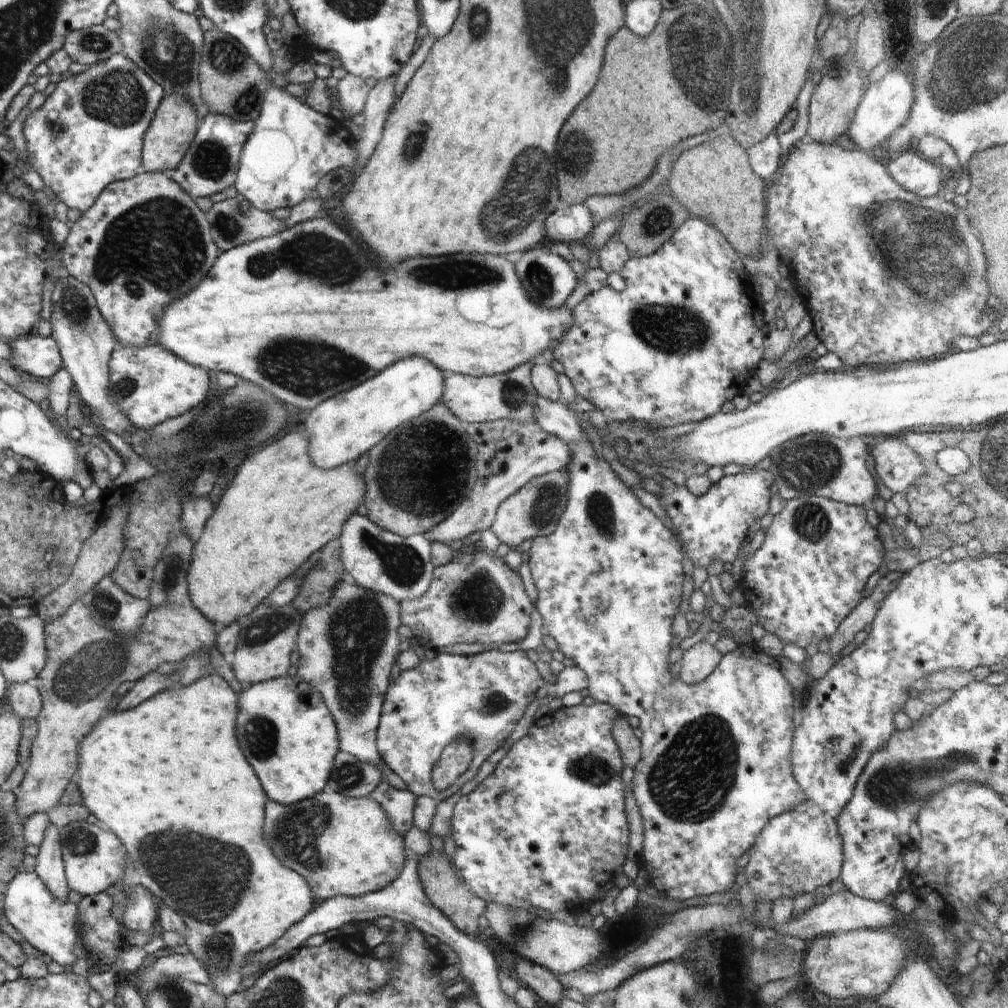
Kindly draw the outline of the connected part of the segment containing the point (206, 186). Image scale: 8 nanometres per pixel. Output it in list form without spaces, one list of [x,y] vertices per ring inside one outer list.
[[[208,113],[197,130],[196,138],[180,165],[172,170],[174,178],[194,198],[212,196],[226,186],[237,182],[236,170],[240,170],[241,153],[245,142],[252,135],[255,122],[242,122],[218,113]]]

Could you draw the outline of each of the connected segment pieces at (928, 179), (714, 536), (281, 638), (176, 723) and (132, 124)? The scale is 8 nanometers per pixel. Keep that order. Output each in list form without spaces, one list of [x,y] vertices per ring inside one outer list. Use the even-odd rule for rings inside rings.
[[[914,149],[892,157],[885,165],[902,188],[919,197],[933,197],[941,189],[944,176],[940,167]]]
[[[744,468],[735,475],[726,475],[712,483],[704,494],[695,496],[685,485],[676,485],[669,477],[665,477],[660,483],[658,499],[671,518],[694,567],[707,569],[712,562],[733,563],[738,558],[740,546],[746,546],[746,539],[759,520],[768,513],[772,481],[769,470]]]
[[[292,602],[275,607],[261,603],[246,615],[241,624],[241,631],[231,668],[236,680],[243,686],[250,686],[262,680],[287,676],[290,668],[290,654],[296,650],[296,636],[300,636],[303,612]]]
[[[216,672],[213,675],[206,674],[191,685],[178,686],[168,690],[162,692],[162,694],[156,694],[148,702],[142,702],[142,706],[136,705],[132,709],[122,710],[122,712],[115,710],[112,714],[106,715],[104,719],[100,720],[81,744],[81,750],[79,751],[80,766],[77,770],[76,781],[82,793],[82,805],[91,814],[94,814],[109,831],[117,834],[117,837],[124,843],[128,858],[131,858],[134,868],[137,870],[137,882],[140,883],[140,886],[150,890],[155,897],[158,897],[164,904],[168,904],[172,910],[175,910],[182,917],[186,925],[186,932],[183,936],[189,952],[201,963],[204,963],[204,968],[210,970],[212,988],[228,999],[229,996],[236,993],[240,982],[242,982],[243,977],[240,972],[247,964],[247,959],[251,955],[270,948],[292,926],[308,916],[308,913],[314,909],[313,891],[301,874],[284,868],[274,858],[272,850],[262,844],[262,820],[264,820],[264,804],[268,802],[268,796],[264,794],[264,790],[260,786],[260,780],[256,778],[252,766],[242,756],[242,752],[238,748],[238,742],[236,742],[234,726],[236,726],[236,712],[238,712],[238,706],[236,706],[238,696],[232,692],[226,680]]]
[[[123,54],[97,62],[79,74],[65,75],[54,92],[47,96],[44,105],[35,108],[24,122],[23,134],[30,154],[27,162],[42,177],[44,185],[49,186],[68,208],[83,213],[96,204],[100,194],[114,181],[128,180],[145,171],[141,158],[145,134],[165,93],[161,84],[154,82],[149,74]]]

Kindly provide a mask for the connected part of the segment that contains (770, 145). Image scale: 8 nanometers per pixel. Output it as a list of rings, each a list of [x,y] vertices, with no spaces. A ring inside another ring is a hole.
[[[776,129],[769,132],[760,142],[747,149],[747,157],[752,167],[752,172],[764,182],[771,182],[775,172],[781,165],[780,141]]]

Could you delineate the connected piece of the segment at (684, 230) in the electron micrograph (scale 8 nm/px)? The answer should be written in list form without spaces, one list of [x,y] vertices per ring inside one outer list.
[[[690,216],[656,252],[643,257],[630,257],[625,262],[618,272],[626,284],[624,290],[619,292],[606,285],[600,290],[589,292],[584,300],[571,310],[574,322],[553,348],[555,360],[564,366],[563,373],[572,381],[579,398],[588,400],[598,410],[602,410],[608,421],[644,421],[652,426],[665,427],[703,421],[720,411],[724,402],[732,401],[735,396],[742,394],[748,379],[757,374],[757,364],[764,354],[762,342],[770,328],[763,319],[762,302],[756,294],[757,283],[746,270],[741,258],[742,256],[735,252],[724,235],[712,224],[698,216]]]

